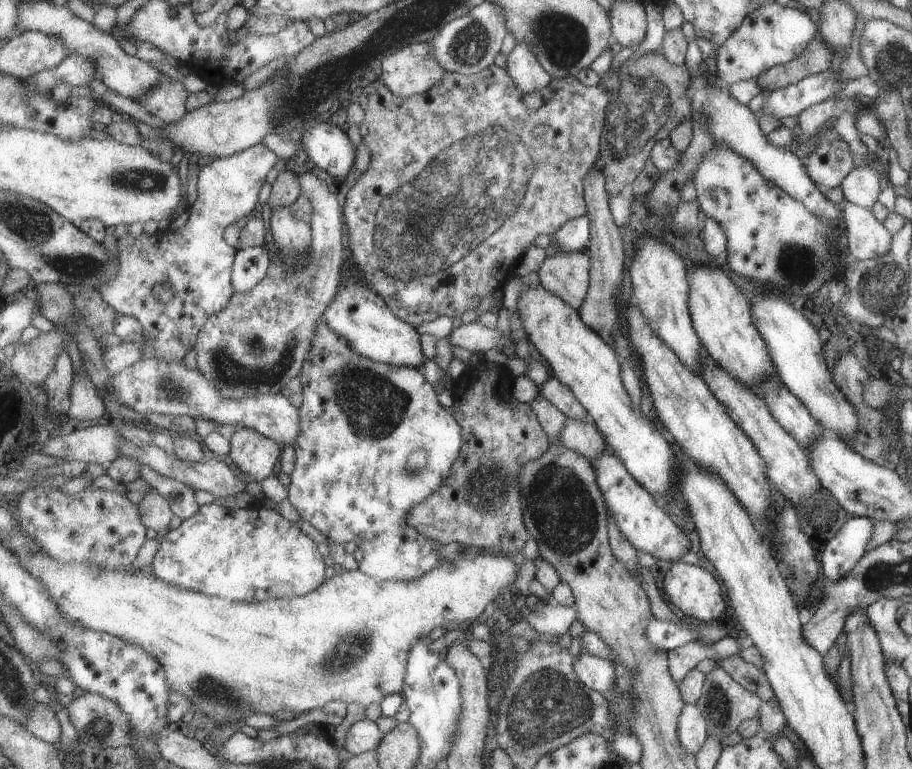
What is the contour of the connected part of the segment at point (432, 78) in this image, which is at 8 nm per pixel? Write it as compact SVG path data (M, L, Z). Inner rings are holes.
M429 41L412 43L407 47L397 50L394 54L385 55L379 67L383 72L380 80L395 95L403 99L425 93L432 85L436 85L448 73L441 67L437 59L433 58L433 50Z

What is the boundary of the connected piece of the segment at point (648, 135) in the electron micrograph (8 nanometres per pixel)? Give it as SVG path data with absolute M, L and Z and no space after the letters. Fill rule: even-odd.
M656 50L624 61L618 73L608 70L601 75L602 87L612 95L601 142L598 164L604 171L607 195L628 194L631 183L642 178L646 162L653 157L654 145L670 138L670 133L687 118L692 118L692 99L688 96L691 76L686 65L674 65Z

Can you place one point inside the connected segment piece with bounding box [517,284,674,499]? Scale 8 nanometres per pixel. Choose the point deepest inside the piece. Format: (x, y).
(580, 359)

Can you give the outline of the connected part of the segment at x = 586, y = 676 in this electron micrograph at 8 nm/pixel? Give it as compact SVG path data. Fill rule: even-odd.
M583 651L573 664L578 678L592 690L607 694L615 686L615 666L610 659L593 657Z

